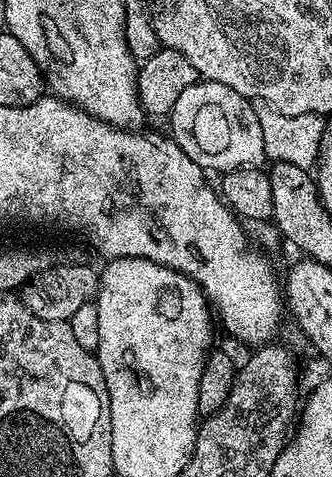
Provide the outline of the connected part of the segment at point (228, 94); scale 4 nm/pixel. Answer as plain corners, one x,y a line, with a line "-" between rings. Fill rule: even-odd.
197,80
174,104
170,115
172,131
170,137
177,142
206,172
241,170
247,166
263,167
266,162
262,144
262,124
254,112
252,102
243,98
234,88
207,80

